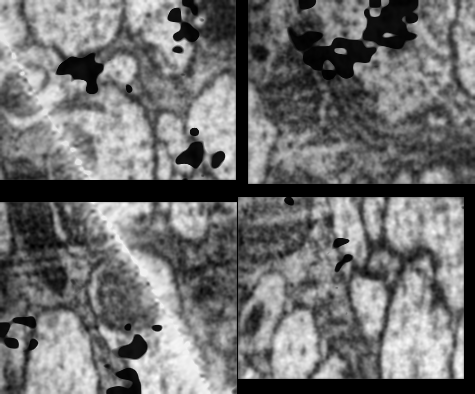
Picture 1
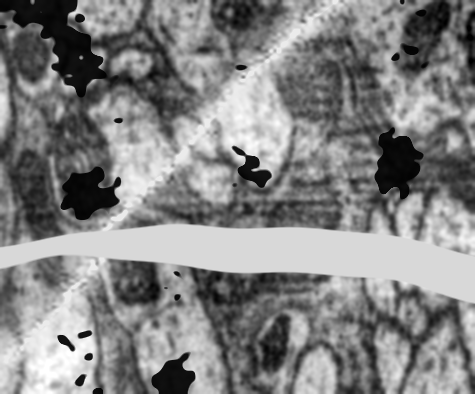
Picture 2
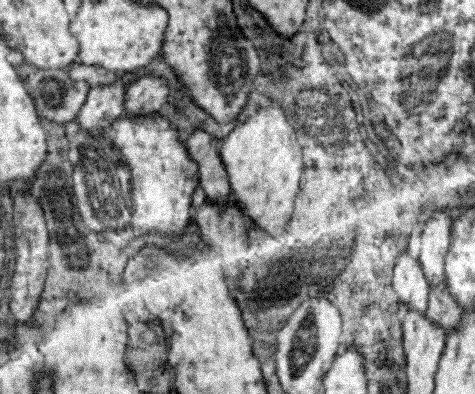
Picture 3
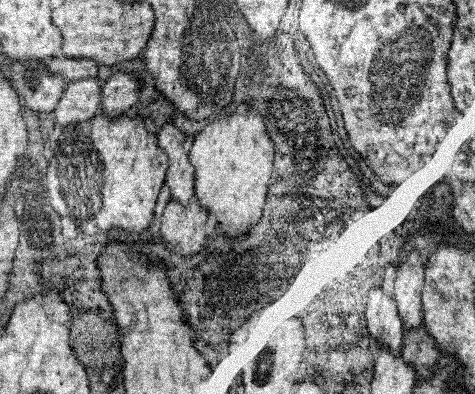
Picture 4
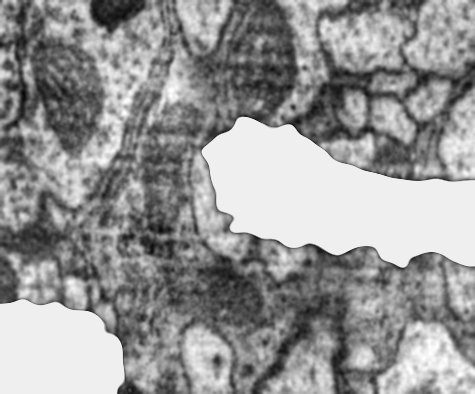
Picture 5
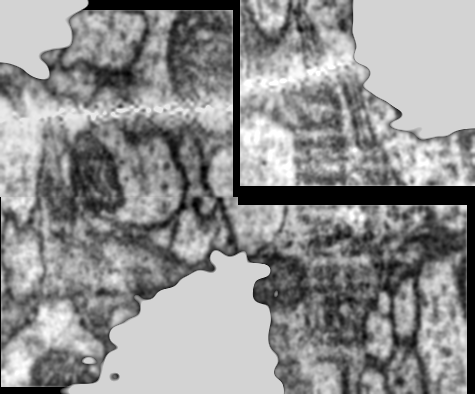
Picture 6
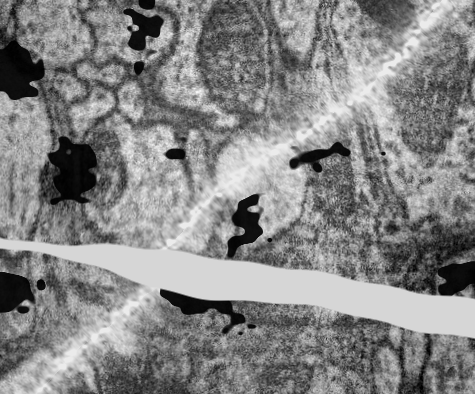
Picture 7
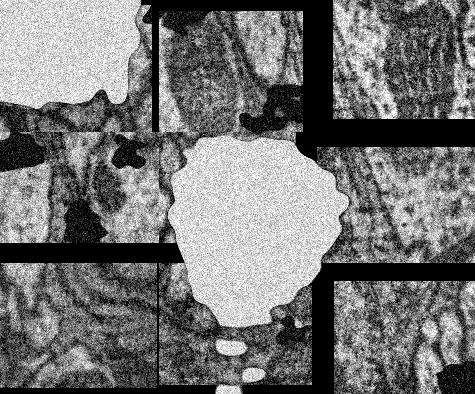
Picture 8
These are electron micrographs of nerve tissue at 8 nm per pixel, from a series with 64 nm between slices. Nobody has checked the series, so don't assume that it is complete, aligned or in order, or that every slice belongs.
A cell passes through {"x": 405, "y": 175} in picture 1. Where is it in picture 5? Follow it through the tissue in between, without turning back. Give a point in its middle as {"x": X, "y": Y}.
{"x": 75, "y": 304}

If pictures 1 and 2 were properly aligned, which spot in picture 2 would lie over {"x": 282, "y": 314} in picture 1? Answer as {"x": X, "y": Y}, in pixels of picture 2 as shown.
{"x": 307, "y": 333}

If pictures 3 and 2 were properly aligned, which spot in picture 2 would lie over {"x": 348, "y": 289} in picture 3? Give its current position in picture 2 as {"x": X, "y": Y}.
{"x": 318, "y": 308}

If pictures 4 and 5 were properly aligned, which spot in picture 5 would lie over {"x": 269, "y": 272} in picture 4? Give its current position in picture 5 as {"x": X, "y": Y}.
{"x": 195, "y": 280}

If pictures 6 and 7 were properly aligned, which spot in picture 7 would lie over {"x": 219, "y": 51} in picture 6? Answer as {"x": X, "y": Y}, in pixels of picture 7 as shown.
{"x": 250, "y": 39}

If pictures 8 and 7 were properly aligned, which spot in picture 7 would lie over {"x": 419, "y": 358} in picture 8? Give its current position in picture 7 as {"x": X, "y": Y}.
{"x": 382, "y": 374}

